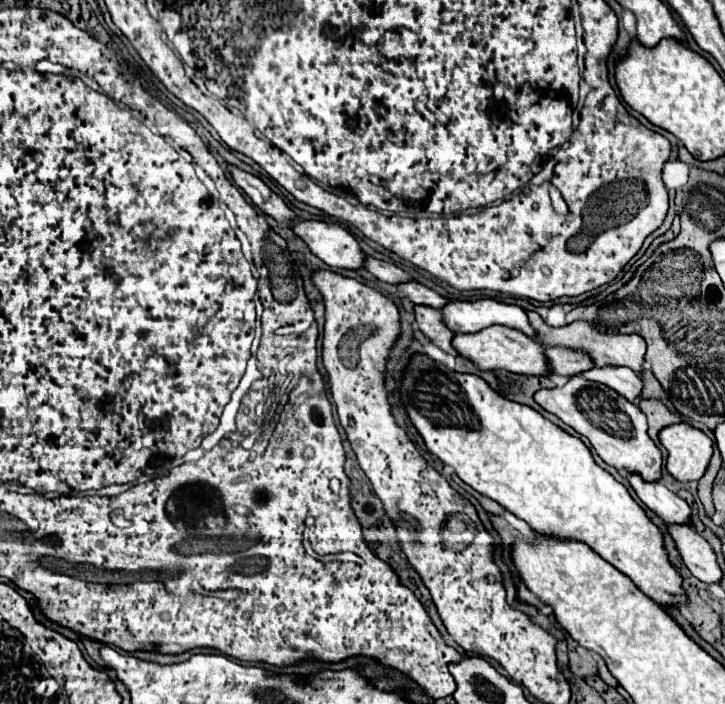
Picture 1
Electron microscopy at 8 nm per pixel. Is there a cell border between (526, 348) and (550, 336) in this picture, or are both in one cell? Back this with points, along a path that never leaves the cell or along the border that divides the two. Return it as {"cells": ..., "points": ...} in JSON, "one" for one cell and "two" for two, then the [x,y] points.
{"cells":"two","points":[[537,338],[537,340],[539,340],[539,342],[542,342],[545,346],[547,346],[547,348]]}

